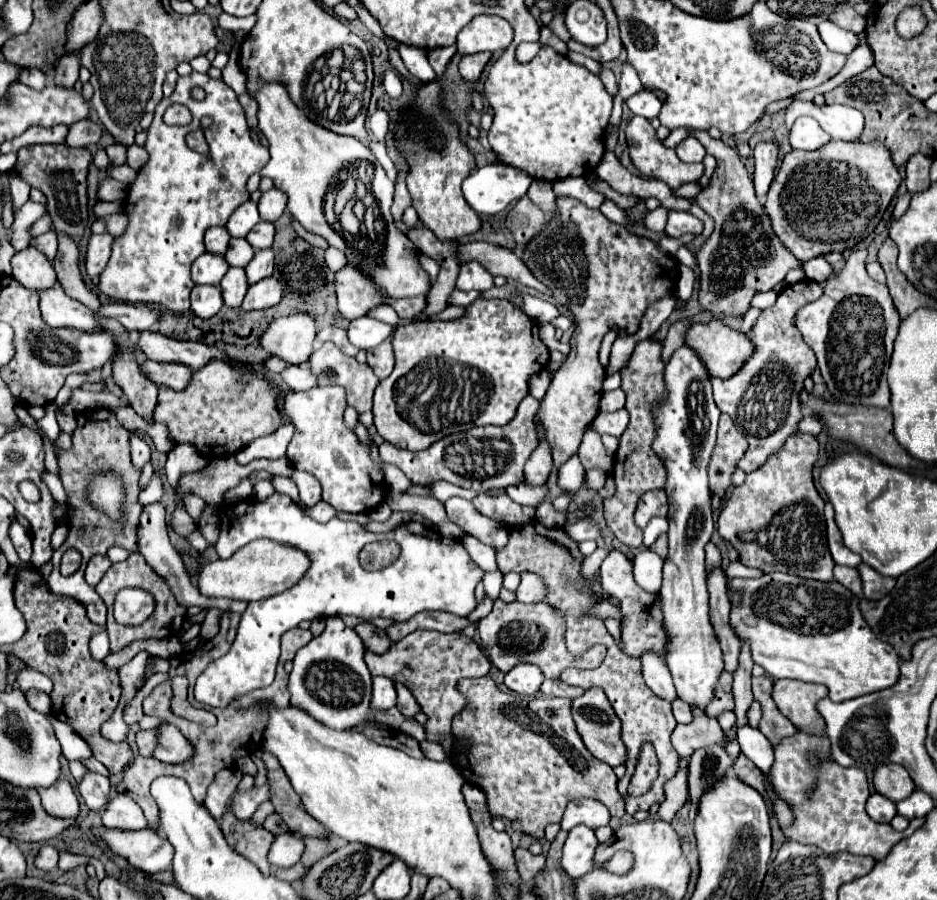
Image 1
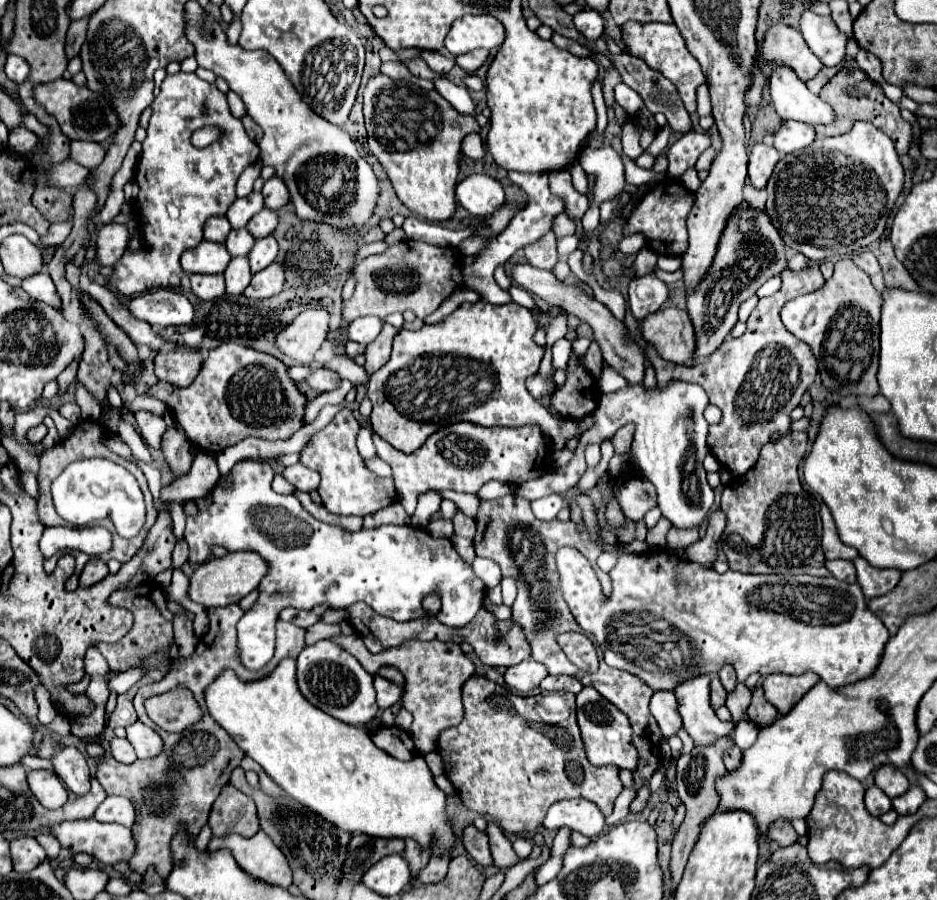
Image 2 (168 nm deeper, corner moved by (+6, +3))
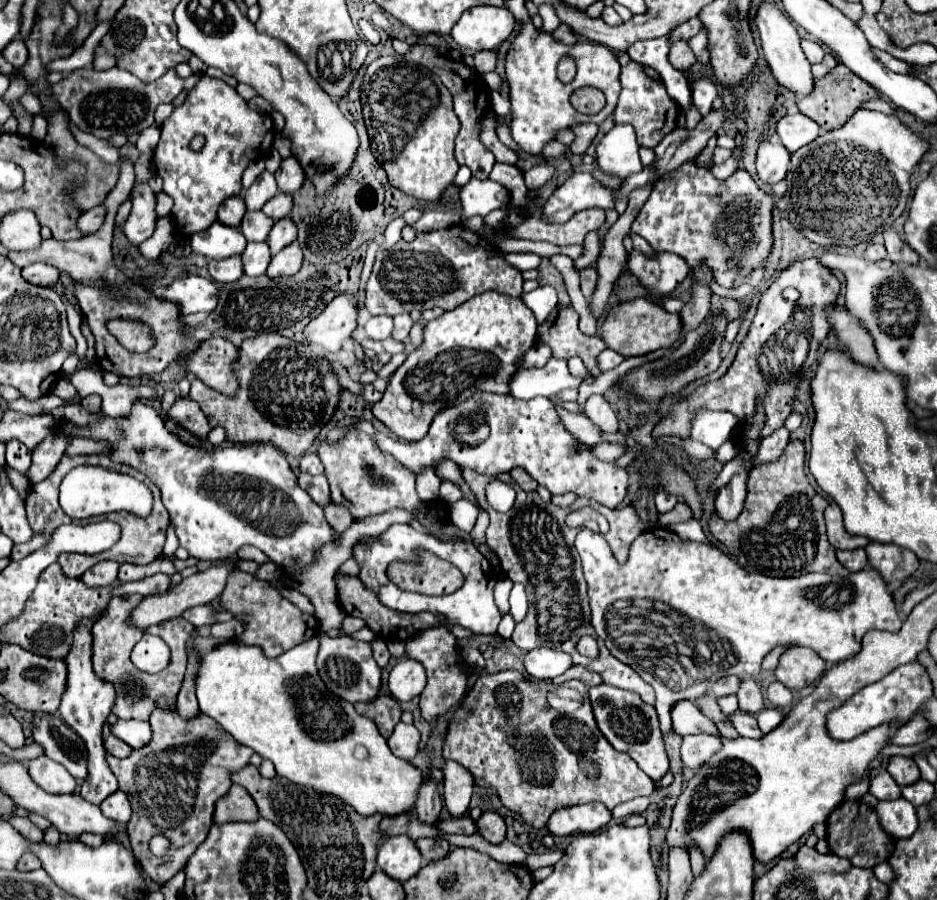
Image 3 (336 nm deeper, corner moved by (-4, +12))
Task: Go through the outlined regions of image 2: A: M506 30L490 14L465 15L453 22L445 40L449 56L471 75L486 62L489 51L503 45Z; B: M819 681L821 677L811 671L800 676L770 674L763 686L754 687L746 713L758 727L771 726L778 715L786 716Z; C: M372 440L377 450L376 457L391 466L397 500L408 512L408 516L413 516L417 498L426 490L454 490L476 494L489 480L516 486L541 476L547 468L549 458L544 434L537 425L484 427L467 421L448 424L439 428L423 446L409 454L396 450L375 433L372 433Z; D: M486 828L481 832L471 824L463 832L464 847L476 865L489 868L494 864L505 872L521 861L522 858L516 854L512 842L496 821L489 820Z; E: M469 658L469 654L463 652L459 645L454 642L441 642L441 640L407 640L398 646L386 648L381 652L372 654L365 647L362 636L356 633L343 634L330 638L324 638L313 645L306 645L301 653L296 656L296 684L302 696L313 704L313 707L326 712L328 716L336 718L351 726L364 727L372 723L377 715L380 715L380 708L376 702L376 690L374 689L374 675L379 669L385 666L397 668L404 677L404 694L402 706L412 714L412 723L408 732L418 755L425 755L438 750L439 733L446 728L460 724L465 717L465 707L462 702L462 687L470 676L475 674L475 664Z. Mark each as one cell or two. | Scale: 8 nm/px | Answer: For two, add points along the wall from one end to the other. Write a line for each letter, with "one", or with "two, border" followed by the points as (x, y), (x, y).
A: two, border (488, 51), (485, 48), (477, 47), (454, 57)
B: two, border (762, 686), (764, 696), (774, 706), (778, 714)
C: one
D: two, border (486, 831), (490, 847), (494, 863)
E: two, border (331, 639), (337, 641), (366, 671), (373, 675)

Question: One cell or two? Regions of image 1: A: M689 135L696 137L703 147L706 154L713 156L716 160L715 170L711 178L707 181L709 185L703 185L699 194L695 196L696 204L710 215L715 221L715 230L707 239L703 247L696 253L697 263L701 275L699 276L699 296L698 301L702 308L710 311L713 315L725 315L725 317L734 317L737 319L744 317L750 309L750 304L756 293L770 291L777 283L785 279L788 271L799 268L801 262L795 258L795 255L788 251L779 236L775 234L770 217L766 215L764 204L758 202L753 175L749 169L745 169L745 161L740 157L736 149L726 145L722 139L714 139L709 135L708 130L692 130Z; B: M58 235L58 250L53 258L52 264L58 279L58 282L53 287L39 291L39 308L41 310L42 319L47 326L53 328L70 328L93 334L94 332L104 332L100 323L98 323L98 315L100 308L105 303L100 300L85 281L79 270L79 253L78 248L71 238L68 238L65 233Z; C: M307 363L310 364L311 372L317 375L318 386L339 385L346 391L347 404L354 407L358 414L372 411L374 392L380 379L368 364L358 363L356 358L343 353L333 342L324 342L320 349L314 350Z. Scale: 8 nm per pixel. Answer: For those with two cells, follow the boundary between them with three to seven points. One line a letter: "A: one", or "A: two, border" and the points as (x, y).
A: one
B: two, border (58, 282), (66, 294), (97, 313)
C: one

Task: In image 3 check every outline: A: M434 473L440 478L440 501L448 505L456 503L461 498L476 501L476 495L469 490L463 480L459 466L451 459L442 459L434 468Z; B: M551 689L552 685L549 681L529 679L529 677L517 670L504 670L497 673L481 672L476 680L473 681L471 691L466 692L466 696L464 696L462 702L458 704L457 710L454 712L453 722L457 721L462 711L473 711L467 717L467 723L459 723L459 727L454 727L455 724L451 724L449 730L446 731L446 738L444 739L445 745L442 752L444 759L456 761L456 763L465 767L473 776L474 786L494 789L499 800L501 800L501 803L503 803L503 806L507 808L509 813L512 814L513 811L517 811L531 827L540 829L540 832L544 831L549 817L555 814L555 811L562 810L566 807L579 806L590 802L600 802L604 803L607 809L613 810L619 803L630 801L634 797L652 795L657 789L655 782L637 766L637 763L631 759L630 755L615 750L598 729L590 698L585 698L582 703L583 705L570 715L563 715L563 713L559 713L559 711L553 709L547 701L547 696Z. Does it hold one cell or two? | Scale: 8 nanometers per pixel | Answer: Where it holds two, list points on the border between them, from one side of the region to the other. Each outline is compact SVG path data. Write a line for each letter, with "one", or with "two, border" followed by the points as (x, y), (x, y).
A: two, border (440, 480), (444, 478), (454, 482), (460, 489), (463, 497)
B: one

